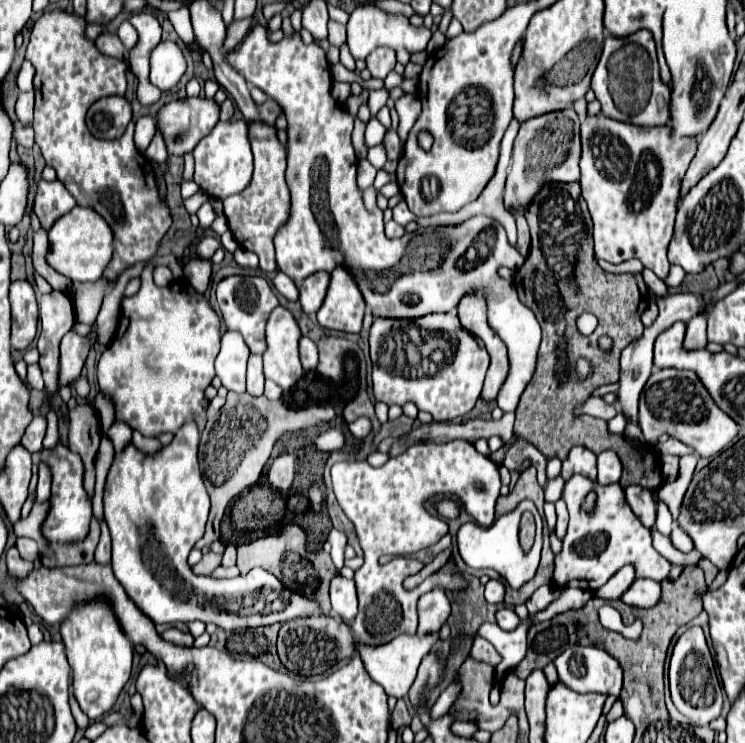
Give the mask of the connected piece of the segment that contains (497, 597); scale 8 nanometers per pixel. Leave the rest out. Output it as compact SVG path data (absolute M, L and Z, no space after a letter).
M489 580L485 584L485 598L491 604L503 604L505 598L505 584L501 580Z

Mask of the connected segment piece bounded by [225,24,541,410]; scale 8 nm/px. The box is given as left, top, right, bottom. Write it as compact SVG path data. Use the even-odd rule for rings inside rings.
M255 24L247 32L243 42L235 50L225 54L225 60L249 84L261 88L267 96L271 96L281 106L281 110L285 112L285 118L287 118L285 180L287 180L287 186L291 192L291 218L275 236L279 270L285 272L291 280L303 282L303 278L311 276L311 272L319 272L319 270L333 272L335 266L349 268L349 274L355 278L355 282L361 290L361 296L363 296L365 304L369 306L373 318L415 320L415 318L421 318L421 316L427 316L433 312L447 314L447 312L457 310L457 304L465 294L489 298L489 320L487 322L495 330L495 334L499 334L499 338L505 342L507 356L509 356L509 374L507 374L503 386L499 388L497 406L501 410L515 410L515 406L517 406L517 402L519 402L519 398L521 398L521 394L535 370L535 358L537 358L537 350L539 350L539 342L541 342L541 328L539 328L535 314L531 314L531 310L527 310L527 306L523 306L519 302L513 282L503 280L497 272L503 264L515 264L515 256L519 256L515 252L515 248L507 242L503 226L499 226L495 220L491 220L487 216L475 216L475 218L469 218L465 224L457 226L461 230L455 232L453 236L447 236L445 240L441 240L437 236L435 228L433 230L427 228L429 232L423 232L423 236L431 236L433 242L429 238L425 242L419 242L419 228L411 234L403 234L401 238L389 240L383 232L383 210L379 206L369 208L365 204L365 198L375 198L375 194L371 196L369 190L361 190L355 182L357 156L355 156L355 150L351 144L351 130L353 130L355 118L339 102L335 102L331 98L331 66L325 58L325 50L319 44L303 44L303 40L297 32L293 32L291 36L285 36L279 42L271 42L269 30L261 24ZM491 224L499 226L499 230L495 232L495 246L489 252L489 256L485 260L481 260L471 270L457 268L457 260L475 242L479 232L483 228L487 230L487 226L491 226Z

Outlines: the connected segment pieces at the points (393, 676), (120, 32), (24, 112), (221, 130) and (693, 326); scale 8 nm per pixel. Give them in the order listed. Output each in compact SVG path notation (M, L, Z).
M413 634L413 636L397 636L393 638L391 642L387 644L381 644L381 646L365 646L365 644L359 644L355 642L355 650L359 652L361 660L363 660L363 666L367 670L367 674L385 688L385 692L389 696L395 696L395 698L403 698L411 684L415 682L415 676L417 676L417 668L423 660L423 656L431 650L431 646L439 640L439 634L427 634L423 638L419 638L419 634Z
M123 22L119 28L117 28L117 36L123 44L137 44L137 30L129 24L129 22Z
M21 92L17 98L17 118L25 124L33 120L33 92Z
M245 120L219 122L211 130L211 134L207 134L197 144L197 148L193 150L193 156L195 156L195 182L199 184L203 192L209 192L213 198L227 198L231 194L245 190L253 174L253 154L251 154L249 138L247 138L247 122Z
M707 312L697 314L689 320L687 324L687 334L685 334L685 348L689 350L697 350L697 348L705 348L707 346L707 334L705 334L705 320L707 320Z

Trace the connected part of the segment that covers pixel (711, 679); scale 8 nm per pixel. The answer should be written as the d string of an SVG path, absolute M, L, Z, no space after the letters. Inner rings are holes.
M693 626L687 632L683 632L673 648L671 662L669 662L669 690L675 708L685 718L689 718L693 726L707 726L711 720L719 718L721 704L723 704L723 690L703 630L699 626Z

